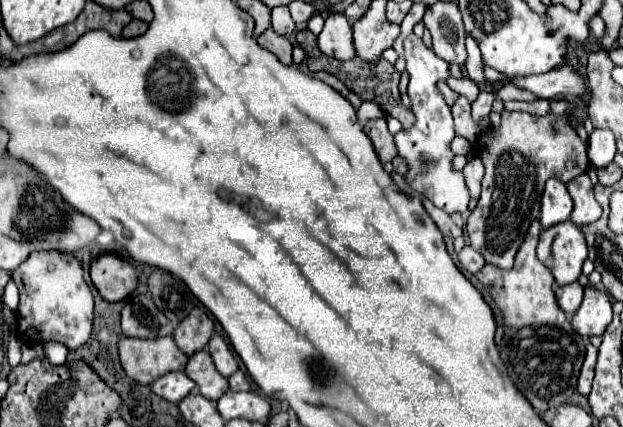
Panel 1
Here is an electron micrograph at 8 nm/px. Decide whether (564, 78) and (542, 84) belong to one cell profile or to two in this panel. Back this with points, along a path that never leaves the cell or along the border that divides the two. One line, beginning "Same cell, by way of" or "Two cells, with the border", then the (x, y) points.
Same cell, by way of (559, 76)

